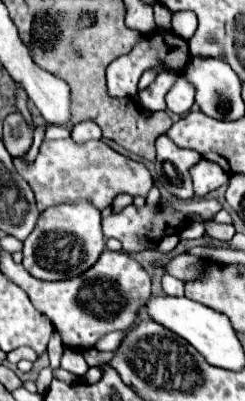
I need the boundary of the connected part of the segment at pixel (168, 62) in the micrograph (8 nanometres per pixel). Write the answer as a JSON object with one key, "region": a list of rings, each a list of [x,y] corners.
{"region":[[[156,29],[154,33],[140,37],[140,41],[136,43],[134,51],[130,55],[118,57],[116,61],[112,61],[106,69],[106,81],[108,81],[108,95],[110,97],[136,97],[136,85],[138,79],[142,77],[144,71],[148,69],[156,69],[156,71],[184,71],[186,63],[190,61],[190,51],[188,51],[188,43],[178,37],[172,31],[166,29]]]}

